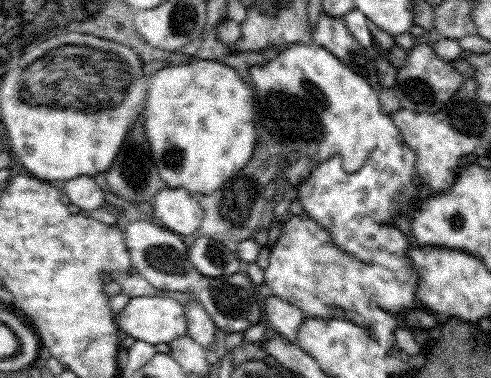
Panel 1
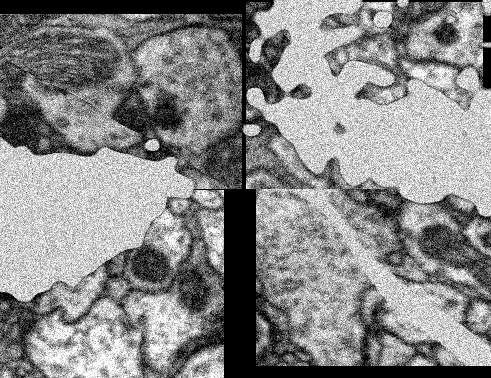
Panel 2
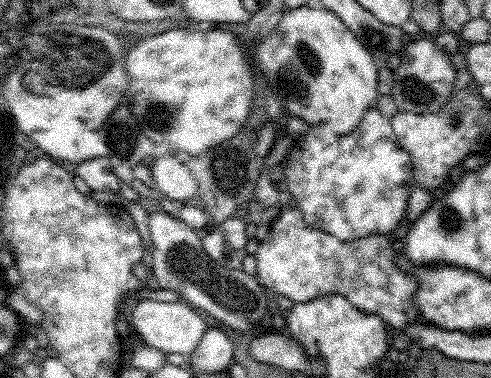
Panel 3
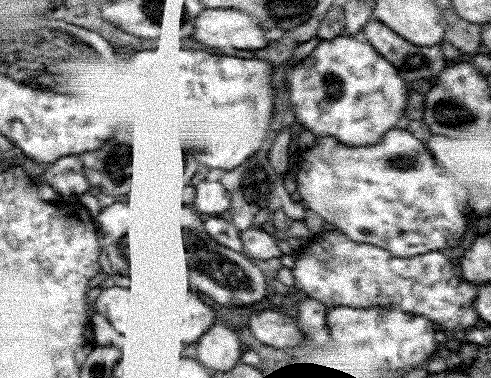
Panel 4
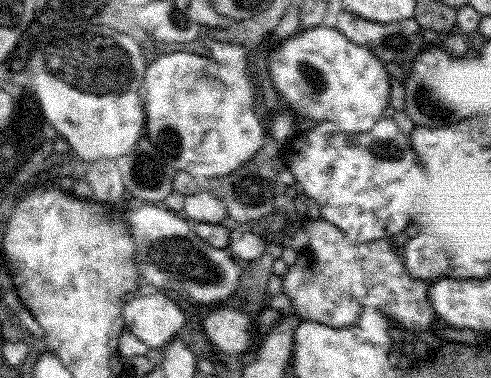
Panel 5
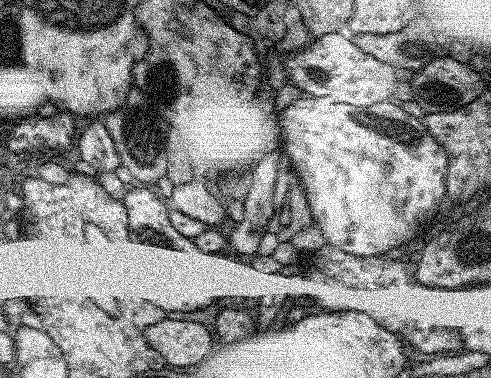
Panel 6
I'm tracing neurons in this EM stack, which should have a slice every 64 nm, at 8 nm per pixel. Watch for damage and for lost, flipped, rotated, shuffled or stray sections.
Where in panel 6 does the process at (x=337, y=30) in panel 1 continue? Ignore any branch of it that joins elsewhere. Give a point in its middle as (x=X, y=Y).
(x=410, y=49)

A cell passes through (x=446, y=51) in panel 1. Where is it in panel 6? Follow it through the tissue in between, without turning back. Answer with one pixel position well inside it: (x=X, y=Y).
(x=461, y=53)

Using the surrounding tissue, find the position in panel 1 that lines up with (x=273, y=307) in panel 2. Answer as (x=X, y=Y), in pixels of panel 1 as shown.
(x=26, y=315)

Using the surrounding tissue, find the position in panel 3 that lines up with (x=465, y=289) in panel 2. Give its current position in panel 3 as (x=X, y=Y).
(x=199, y=308)

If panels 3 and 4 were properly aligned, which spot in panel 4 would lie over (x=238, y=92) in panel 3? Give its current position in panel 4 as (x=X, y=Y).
(x=258, y=113)

